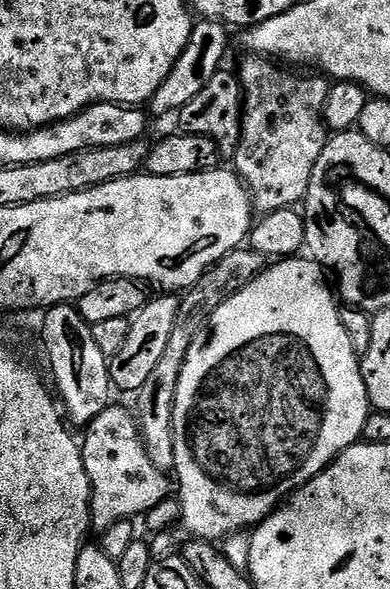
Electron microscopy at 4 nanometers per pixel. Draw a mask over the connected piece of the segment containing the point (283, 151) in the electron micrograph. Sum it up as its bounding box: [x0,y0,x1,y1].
[233,56,331,213]

